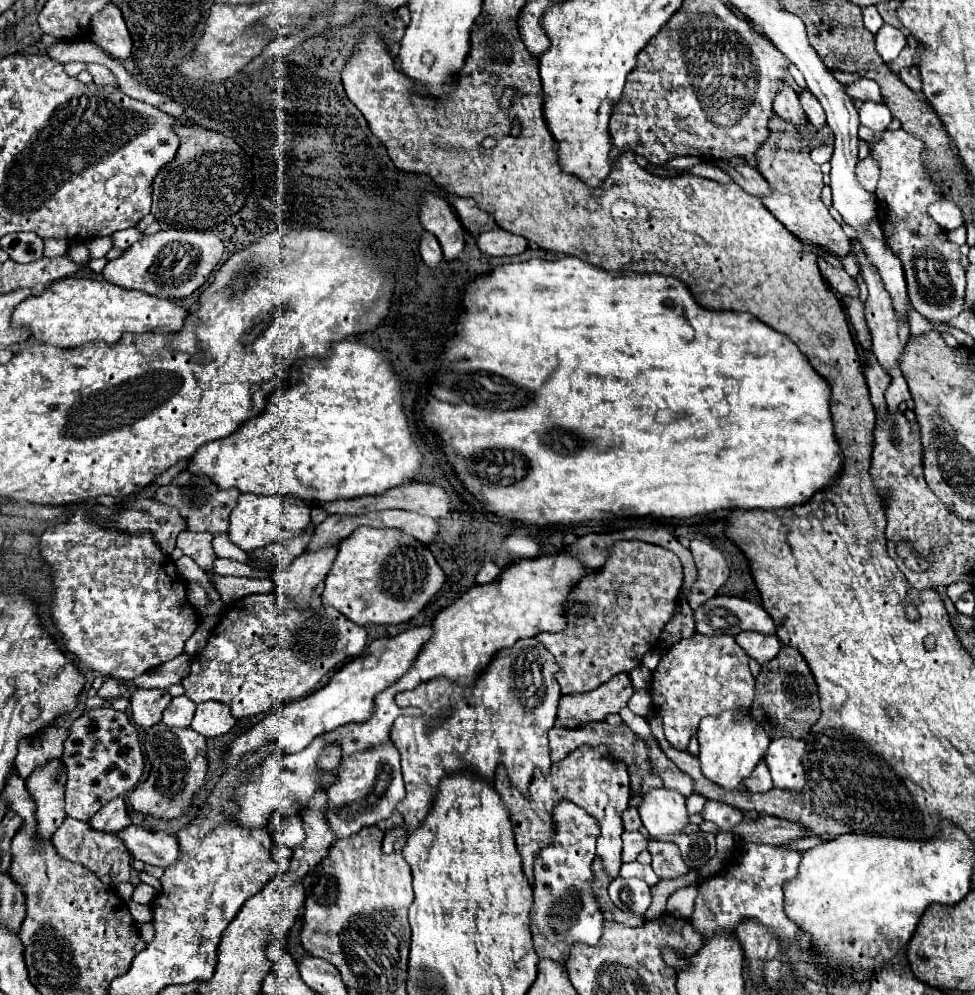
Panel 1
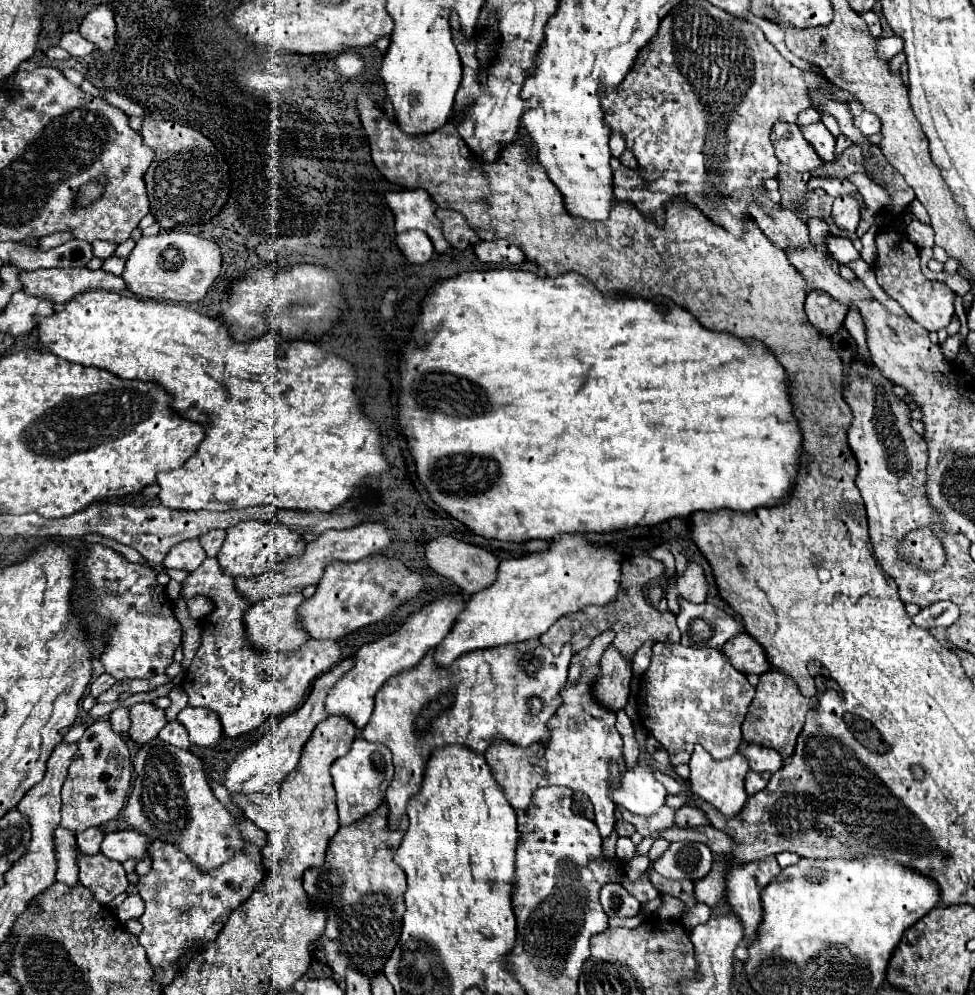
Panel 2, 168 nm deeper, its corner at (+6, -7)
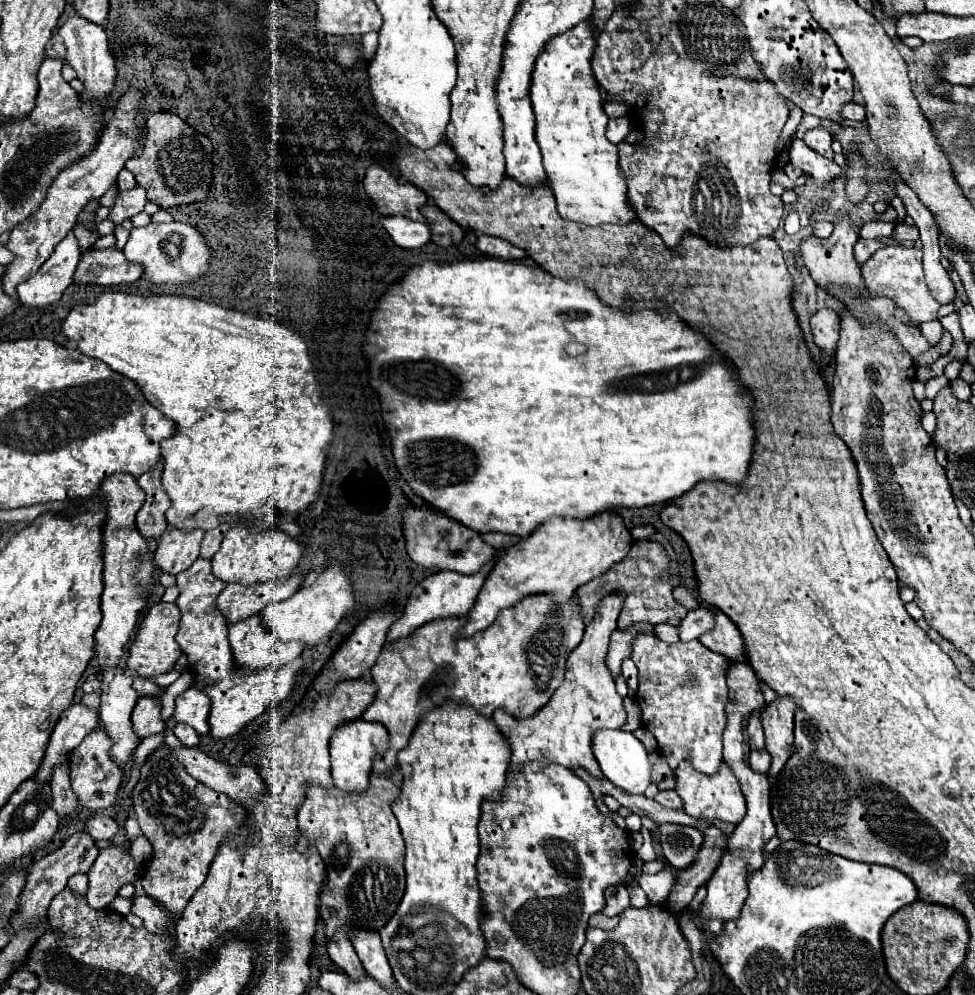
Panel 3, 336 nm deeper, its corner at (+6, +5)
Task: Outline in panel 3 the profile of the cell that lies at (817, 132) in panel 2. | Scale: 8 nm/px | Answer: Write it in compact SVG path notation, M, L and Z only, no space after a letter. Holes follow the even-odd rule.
M823 126L811 128L811 130L805 132L803 140L805 140L807 146L811 146L815 152L823 154L825 158L833 158L833 150L831 150L831 140L833 140L833 136L829 134L827 128L823 128Z

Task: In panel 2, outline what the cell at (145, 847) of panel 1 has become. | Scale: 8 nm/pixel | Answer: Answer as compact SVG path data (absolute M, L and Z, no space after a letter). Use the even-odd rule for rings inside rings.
M115 830L105 834L101 852L117 862L125 862L129 858L143 860L149 856L149 840L137 830Z

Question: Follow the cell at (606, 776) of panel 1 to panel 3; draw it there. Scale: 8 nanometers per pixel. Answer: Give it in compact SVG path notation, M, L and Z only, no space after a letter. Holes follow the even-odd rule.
M623 594L603 598L593 622L585 628L581 644L569 654L565 680L555 690L547 706L543 706L535 716L525 720L517 720L503 710L495 710L493 722L511 746L509 772L521 772L527 762L551 762L561 764L569 770L585 768L593 778L603 780L603 772L599 770L599 764L593 756L593 736L601 728L619 730L625 724L623 698L615 692L615 682L605 666L609 636L617 630L621 604Z

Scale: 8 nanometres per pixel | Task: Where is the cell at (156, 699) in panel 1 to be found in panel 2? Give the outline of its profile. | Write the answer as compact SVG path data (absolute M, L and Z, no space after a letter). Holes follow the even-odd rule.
M151 702L145 704L135 704L129 708L131 710L131 730L129 730L129 738L137 744L143 746L147 742L151 742L159 730L165 726L165 712L161 708L157 708Z

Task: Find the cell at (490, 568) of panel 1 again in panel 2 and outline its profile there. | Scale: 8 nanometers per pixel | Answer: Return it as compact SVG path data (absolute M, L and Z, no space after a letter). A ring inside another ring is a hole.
M439 536L437 540L427 542L427 546L425 546L425 562L433 572L453 580L467 594L475 594L475 592L481 592L487 586L491 586L495 582L495 578L497 578L497 566L499 566L499 560L491 552L487 552L487 550L479 548L479 546L461 542L461 540L451 538L451 536Z

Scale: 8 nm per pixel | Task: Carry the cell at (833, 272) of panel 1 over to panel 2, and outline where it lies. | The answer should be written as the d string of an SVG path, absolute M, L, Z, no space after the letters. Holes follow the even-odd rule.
M809 294L805 302L805 312L809 322L819 330L823 336L833 336L845 320L847 306L829 300L821 294Z

